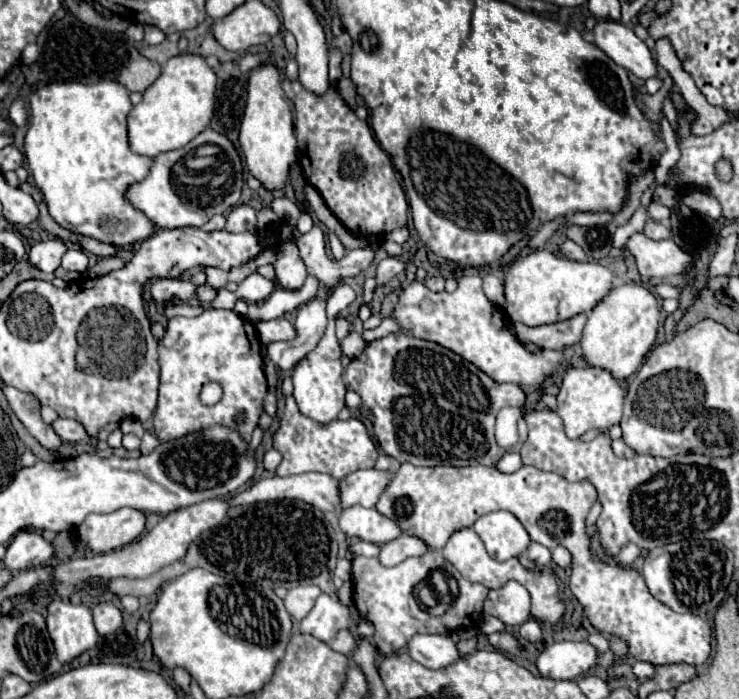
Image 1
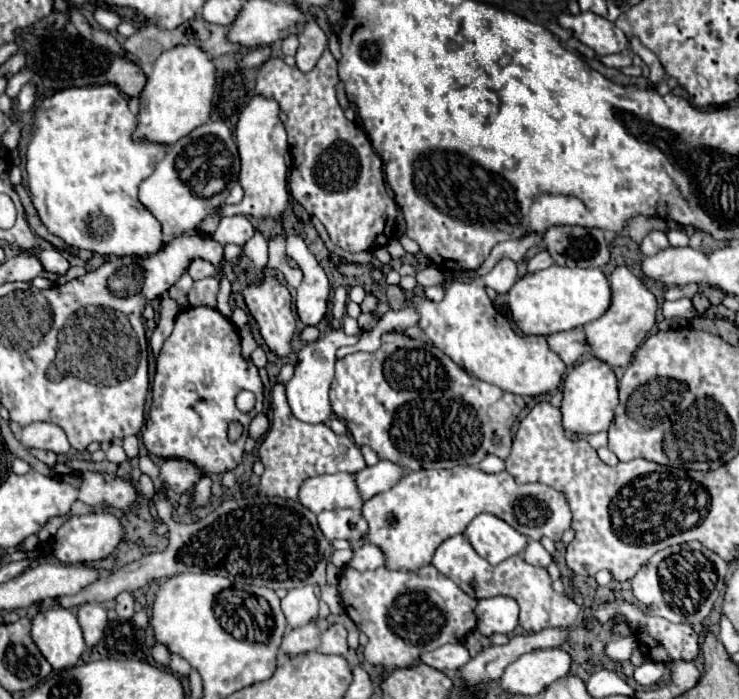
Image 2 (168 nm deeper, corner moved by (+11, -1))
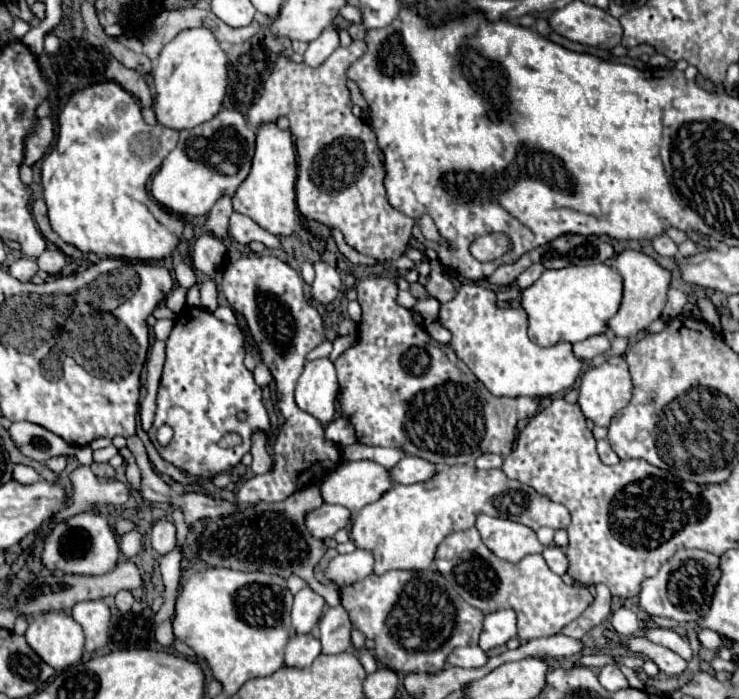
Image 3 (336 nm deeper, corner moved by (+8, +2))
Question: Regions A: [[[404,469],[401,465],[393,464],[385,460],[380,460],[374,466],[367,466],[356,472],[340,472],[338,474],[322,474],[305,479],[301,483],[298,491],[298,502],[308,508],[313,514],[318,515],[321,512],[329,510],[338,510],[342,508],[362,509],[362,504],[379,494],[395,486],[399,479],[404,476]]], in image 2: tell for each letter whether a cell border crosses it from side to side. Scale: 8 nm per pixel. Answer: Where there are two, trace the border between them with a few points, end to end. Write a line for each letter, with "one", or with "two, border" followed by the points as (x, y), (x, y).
A: two, border (354, 475), (353, 481), (363, 503)

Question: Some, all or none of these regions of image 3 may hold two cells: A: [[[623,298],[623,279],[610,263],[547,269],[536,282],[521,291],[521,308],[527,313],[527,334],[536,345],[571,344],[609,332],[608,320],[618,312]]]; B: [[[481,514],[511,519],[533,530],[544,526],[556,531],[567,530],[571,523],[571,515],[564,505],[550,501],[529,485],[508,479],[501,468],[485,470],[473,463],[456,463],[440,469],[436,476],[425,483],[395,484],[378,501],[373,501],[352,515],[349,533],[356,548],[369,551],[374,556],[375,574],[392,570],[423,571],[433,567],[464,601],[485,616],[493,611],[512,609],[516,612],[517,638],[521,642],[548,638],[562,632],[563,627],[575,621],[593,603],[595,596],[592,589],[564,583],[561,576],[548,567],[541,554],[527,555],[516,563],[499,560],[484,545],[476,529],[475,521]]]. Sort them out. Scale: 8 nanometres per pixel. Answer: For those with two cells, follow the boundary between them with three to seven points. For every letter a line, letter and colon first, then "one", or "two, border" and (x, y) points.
A: one
B: two, border (475, 526), (450, 532), (436, 547), (432, 561), (433, 567)

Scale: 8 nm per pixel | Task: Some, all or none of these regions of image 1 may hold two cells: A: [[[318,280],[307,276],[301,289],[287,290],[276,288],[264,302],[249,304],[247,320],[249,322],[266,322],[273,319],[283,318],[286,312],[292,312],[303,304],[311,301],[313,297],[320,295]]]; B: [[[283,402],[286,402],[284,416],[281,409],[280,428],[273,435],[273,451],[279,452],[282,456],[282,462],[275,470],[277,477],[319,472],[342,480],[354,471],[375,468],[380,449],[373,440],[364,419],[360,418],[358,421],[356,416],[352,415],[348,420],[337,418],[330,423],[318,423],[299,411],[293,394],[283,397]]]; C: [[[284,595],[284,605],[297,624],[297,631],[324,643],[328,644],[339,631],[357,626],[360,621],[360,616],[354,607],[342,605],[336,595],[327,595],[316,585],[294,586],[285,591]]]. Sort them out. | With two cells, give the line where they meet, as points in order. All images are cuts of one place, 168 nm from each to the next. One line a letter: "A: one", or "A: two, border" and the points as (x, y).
A: one
B: one
C: two, border (323, 592), (316, 599), (306, 616), (297, 624)

